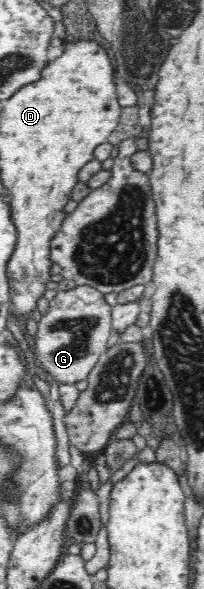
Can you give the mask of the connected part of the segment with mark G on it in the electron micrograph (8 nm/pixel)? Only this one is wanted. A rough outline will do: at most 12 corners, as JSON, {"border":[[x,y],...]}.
{"border":[[94,287],[48,301],[29,352],[59,385],[87,381],[112,333]]}

